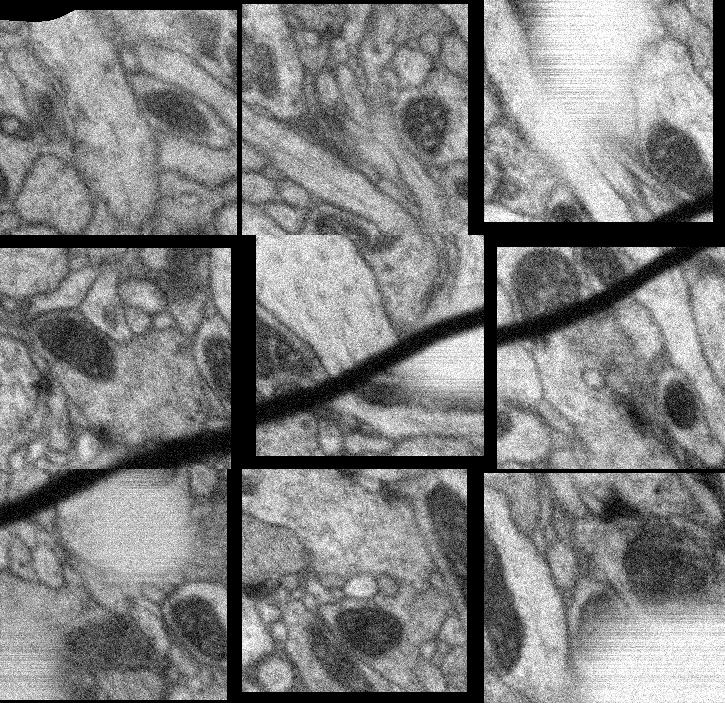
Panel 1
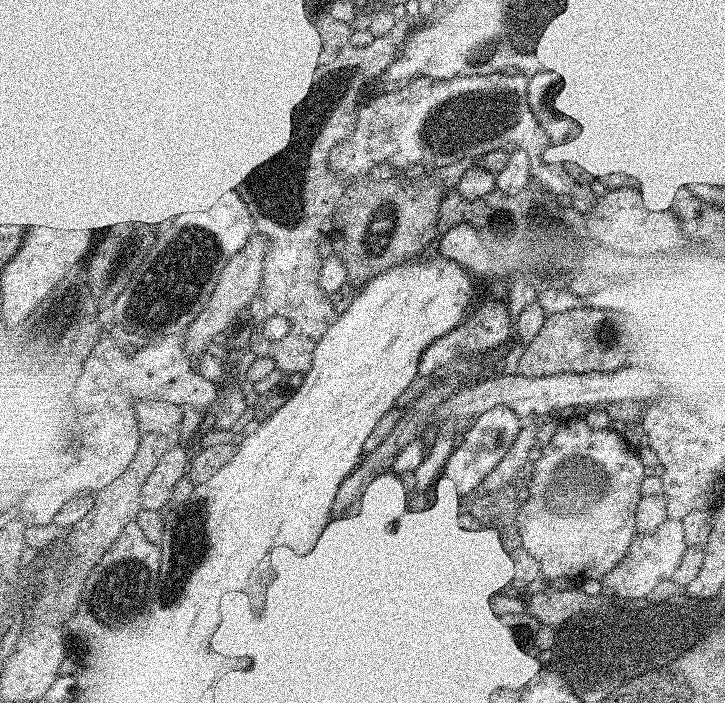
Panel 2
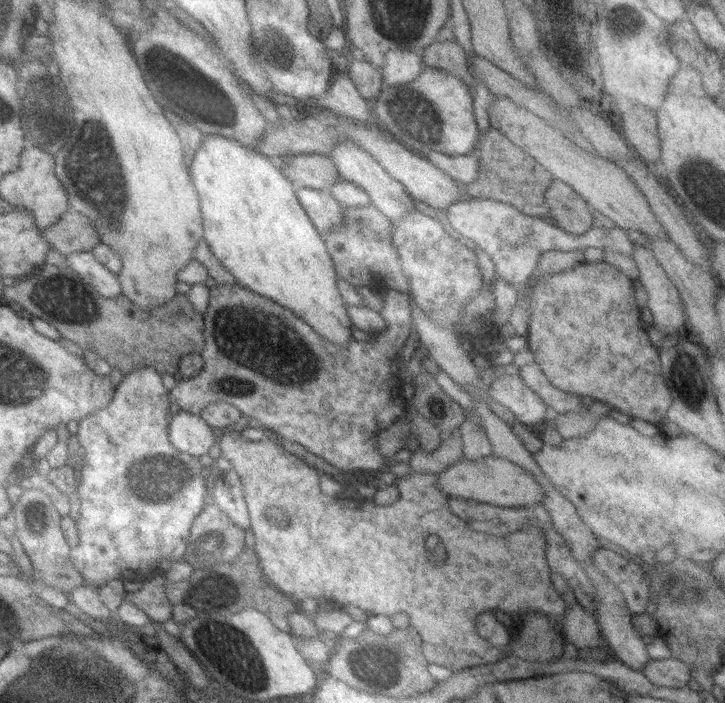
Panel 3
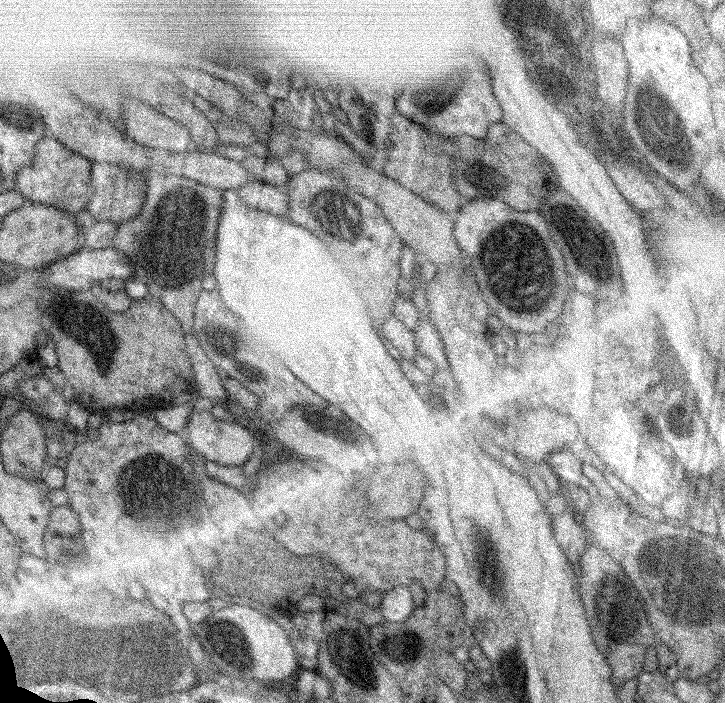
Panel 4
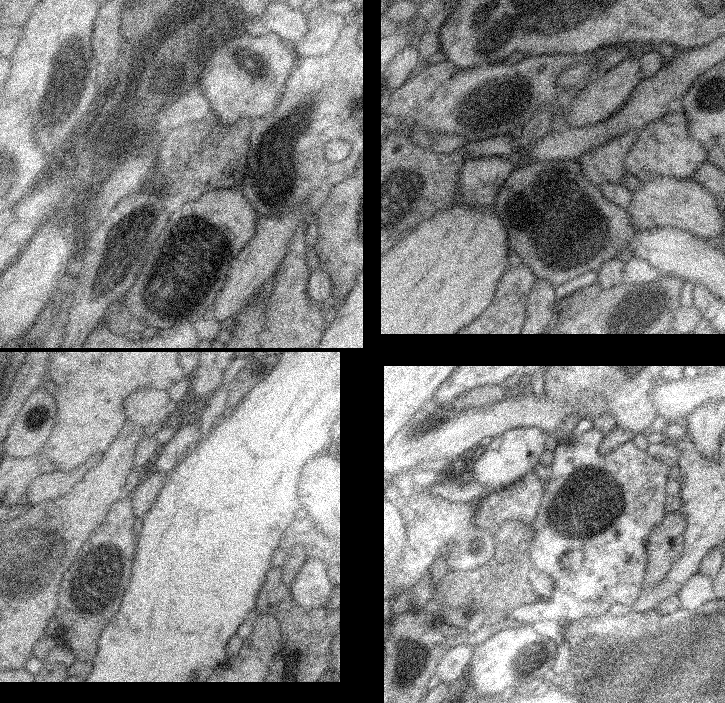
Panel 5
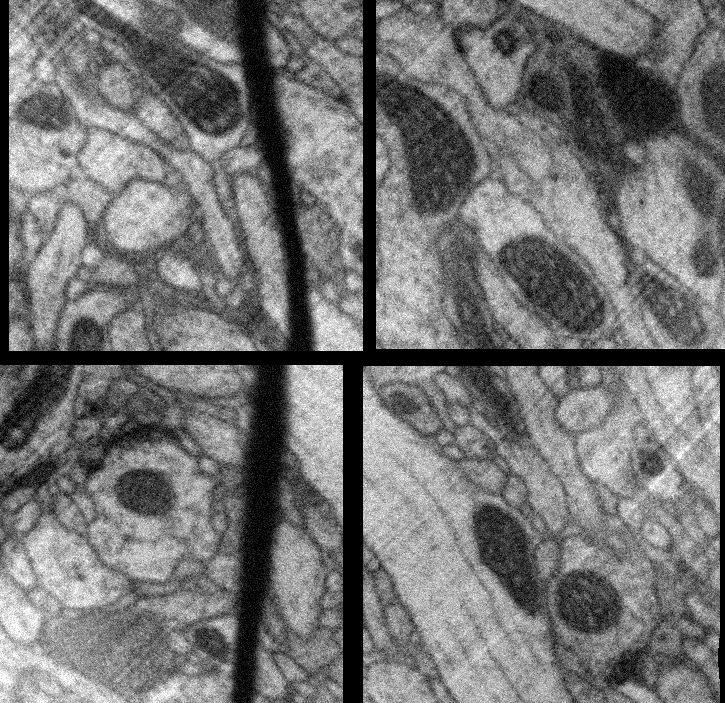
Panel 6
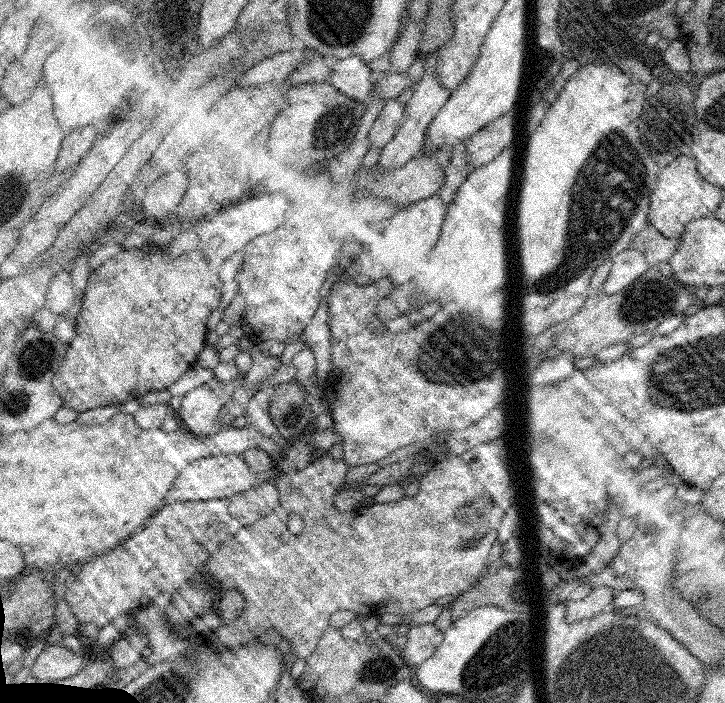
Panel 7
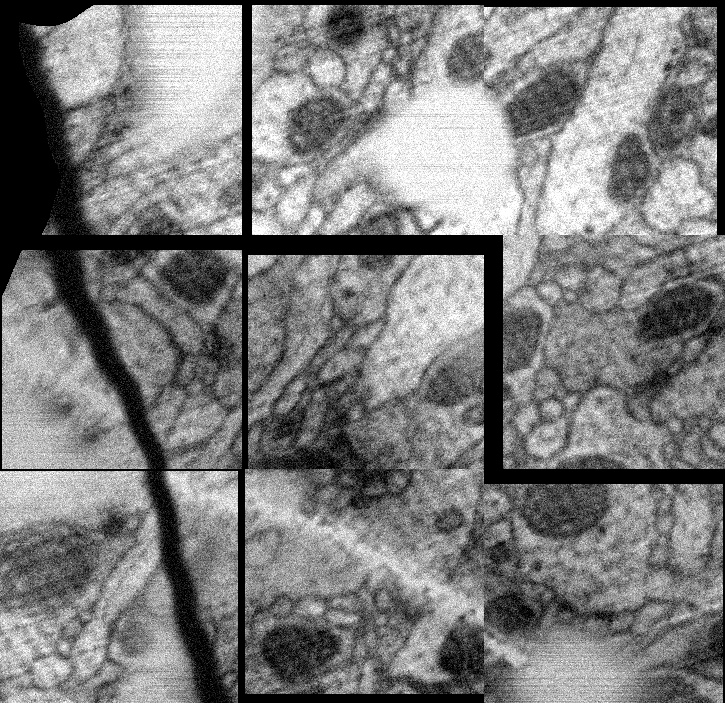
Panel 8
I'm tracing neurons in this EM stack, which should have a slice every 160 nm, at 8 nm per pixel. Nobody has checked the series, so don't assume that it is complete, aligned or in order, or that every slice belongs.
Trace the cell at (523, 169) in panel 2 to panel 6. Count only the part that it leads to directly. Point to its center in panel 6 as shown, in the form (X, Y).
(281, 303)

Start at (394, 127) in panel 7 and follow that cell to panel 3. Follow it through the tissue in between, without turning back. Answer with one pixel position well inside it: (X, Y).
(342, 96)

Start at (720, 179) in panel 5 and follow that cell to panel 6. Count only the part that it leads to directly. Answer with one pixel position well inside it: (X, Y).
(92, 198)

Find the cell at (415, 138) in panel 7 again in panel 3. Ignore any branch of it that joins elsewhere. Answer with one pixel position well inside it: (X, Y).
(354, 165)

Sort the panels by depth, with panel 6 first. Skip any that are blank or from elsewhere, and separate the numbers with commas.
6, 2, 5, 4, 1, 8, 3, 7

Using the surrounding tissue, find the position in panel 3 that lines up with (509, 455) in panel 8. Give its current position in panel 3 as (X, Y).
(236, 446)

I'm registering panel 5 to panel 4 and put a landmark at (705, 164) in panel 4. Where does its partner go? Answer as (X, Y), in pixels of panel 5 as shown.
(10, 156)

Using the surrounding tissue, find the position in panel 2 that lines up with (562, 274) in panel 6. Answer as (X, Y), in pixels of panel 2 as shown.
(159, 276)

